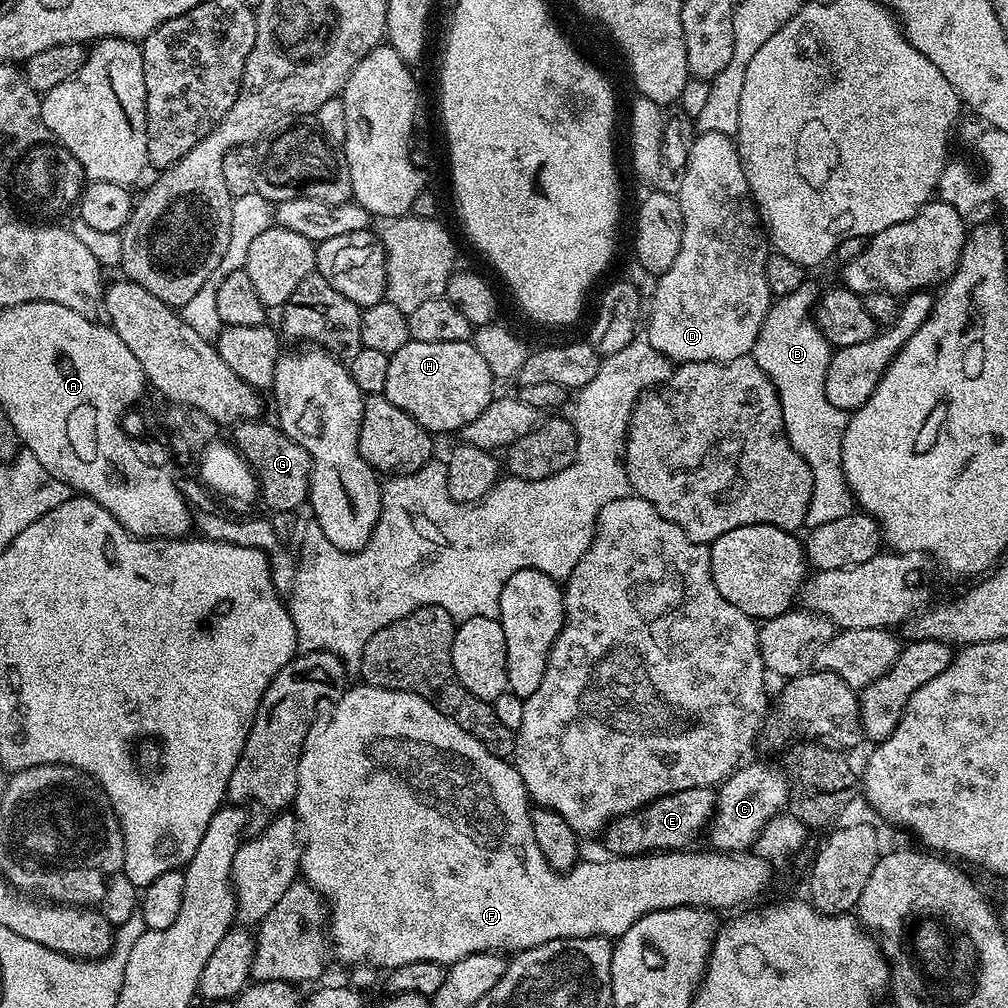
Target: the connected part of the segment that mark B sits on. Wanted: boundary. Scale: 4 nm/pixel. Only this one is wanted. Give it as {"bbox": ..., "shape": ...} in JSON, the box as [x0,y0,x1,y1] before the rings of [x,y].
{"bbox":[750,282,854,529],"shape":[[[811,282],[800,284],[798,290],[779,297],[769,308],[750,353],[752,359],[758,362],[760,369],[765,372],[776,388],[782,406],[785,436],[791,442],[793,450],[810,466],[812,497],[804,519],[809,529],[822,526],[822,522],[834,522],[838,518],[846,518],[846,514],[854,511],[852,492],[848,488],[842,470],[842,438],[844,428],[848,424],[848,416],[845,409],[834,406],[830,398],[826,398],[826,370],[834,349],[820,333],[820,328],[814,319],[817,299],[818,288],[815,288]]]}

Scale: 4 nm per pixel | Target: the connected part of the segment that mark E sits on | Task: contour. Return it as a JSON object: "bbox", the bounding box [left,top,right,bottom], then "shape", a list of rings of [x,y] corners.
{"bbox":[602,788,717,857],"shape":[[[691,788],[681,792],[672,792],[669,796],[660,796],[648,804],[643,804],[638,810],[628,812],[624,816],[617,816],[602,829],[604,836],[605,853],[613,857],[646,856],[649,853],[660,853],[669,850],[684,850],[696,839],[701,839],[702,833],[707,829],[713,814],[716,812],[717,793],[712,788]]]}

